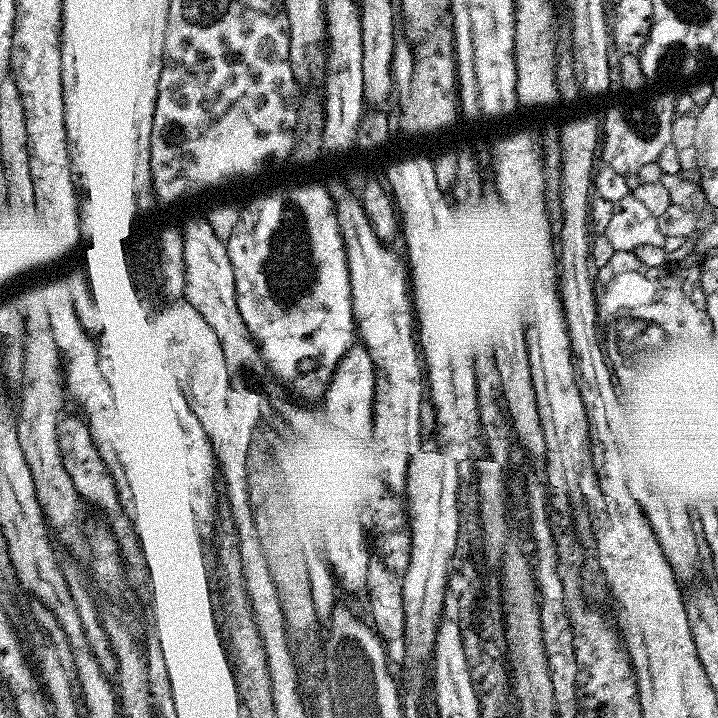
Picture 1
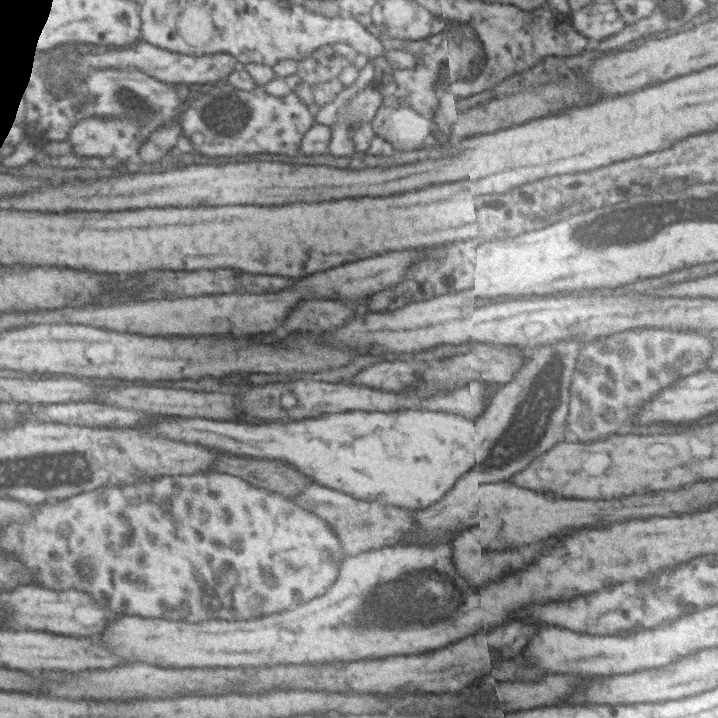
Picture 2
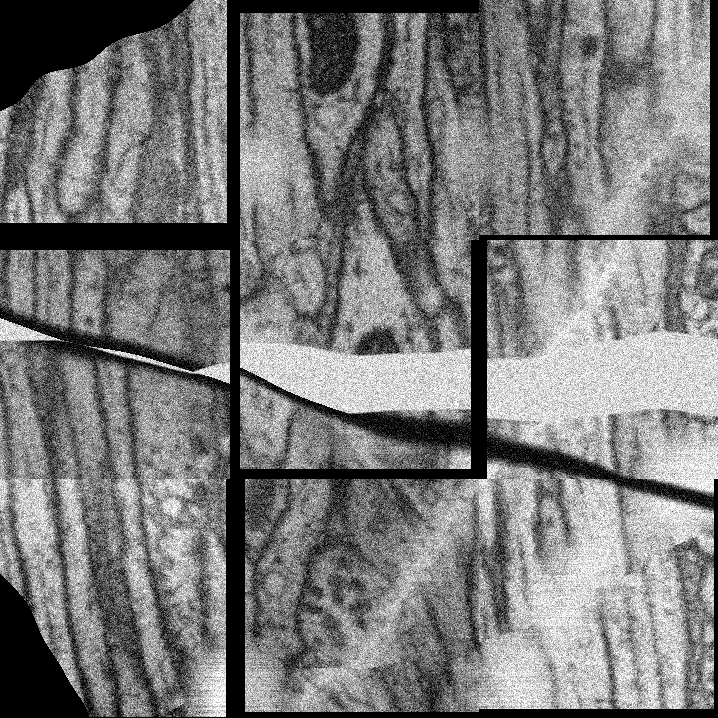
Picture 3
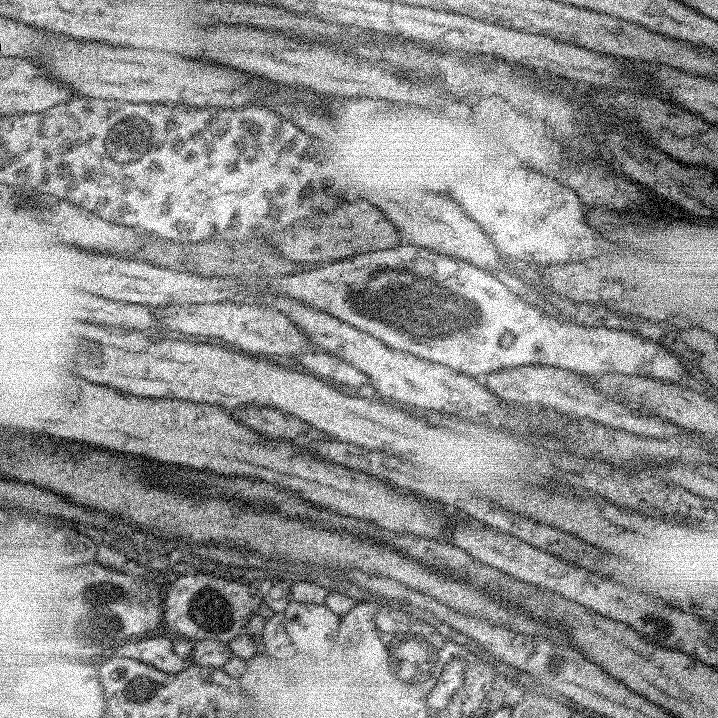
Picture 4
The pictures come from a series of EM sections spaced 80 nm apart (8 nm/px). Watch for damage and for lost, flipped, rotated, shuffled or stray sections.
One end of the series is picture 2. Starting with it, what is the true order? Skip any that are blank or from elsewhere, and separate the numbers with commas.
2, 1, 4, 3

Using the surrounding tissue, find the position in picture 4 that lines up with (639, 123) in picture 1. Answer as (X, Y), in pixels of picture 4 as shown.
(215, 610)

